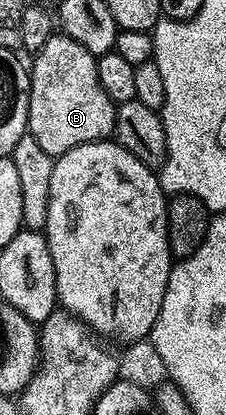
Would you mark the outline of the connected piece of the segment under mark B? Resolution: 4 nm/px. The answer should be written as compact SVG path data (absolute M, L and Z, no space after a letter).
M52 35L32 61L27 128L50 157L60 157L85 143L108 140L114 134L117 105L101 87L96 54L85 51L73 39Z

